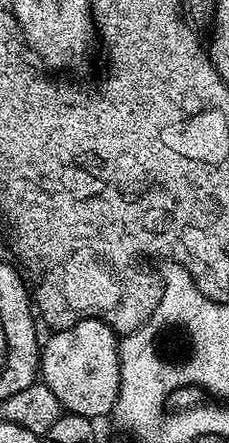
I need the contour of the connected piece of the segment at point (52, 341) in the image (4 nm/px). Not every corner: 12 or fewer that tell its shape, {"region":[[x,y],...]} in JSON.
{"region":[[83,319],[43,340],[39,378],[70,415],[116,409],[120,339]]}

